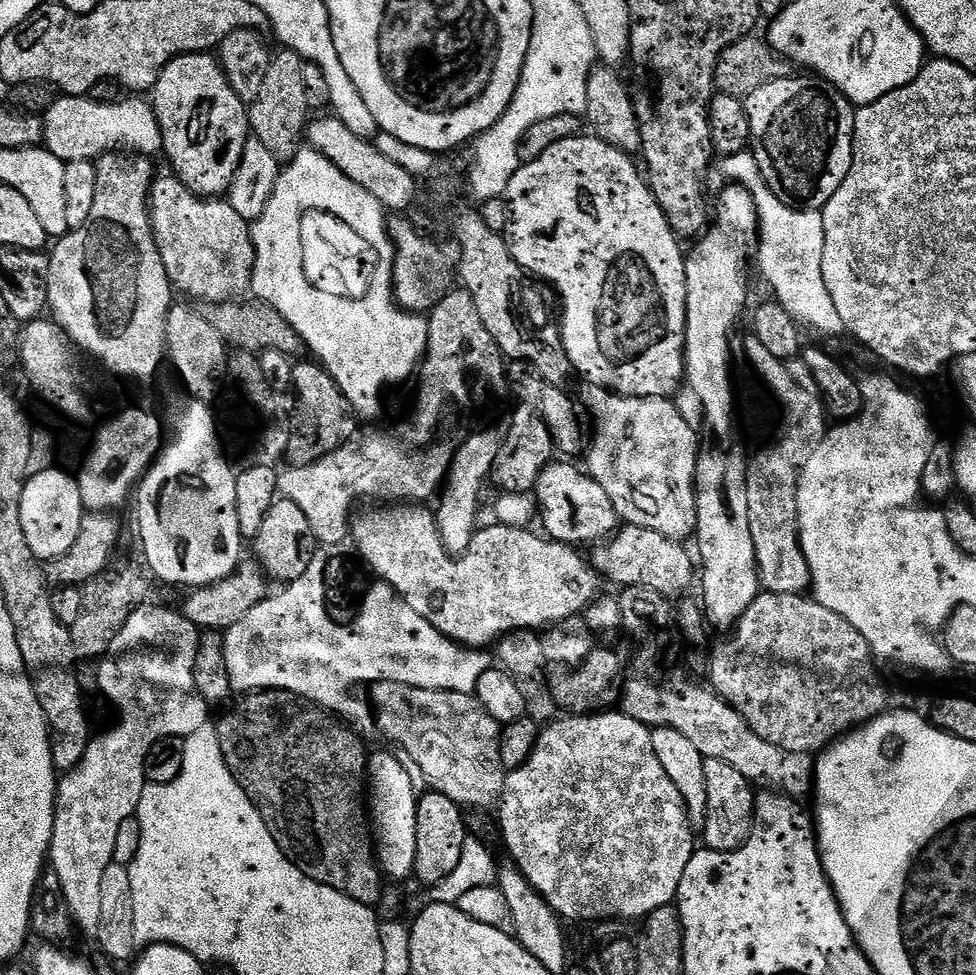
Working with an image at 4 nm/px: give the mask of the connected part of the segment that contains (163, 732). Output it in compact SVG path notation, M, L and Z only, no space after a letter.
M145 602L138 610L134 610L134 614L130 614L130 618L126 618L126 626L122 626L118 638L114 638L110 650L99 661L100 672L97 671L95 673L99 691L104 691L105 694L108 695L109 702L120 711L120 721L118 721L109 732L102 733L97 740L96 737L89 739L88 749L80 765L77 768L73 768L71 772L63 773L63 775L59 777L56 785L56 817L54 818L54 830L52 831L50 866L58 872L65 902L68 903L69 910L72 912L75 927L79 929L81 933L84 931L96 934L100 931L100 923L102 922L102 874L106 874L106 866L114 863L112 855L114 854L114 841L118 839L118 829L122 827L122 822L126 822L135 817L136 808L140 805L142 790L146 783L144 779L146 754L150 754L154 742L158 742L162 738L170 738L171 736L183 738L194 734L199 728L205 727L205 725L209 723L208 712L210 712L210 705L204 701L202 694L198 694L198 690L194 686L194 658L198 654L201 629L194 627L194 625L184 617L183 611L176 610L176 612L171 612L170 609L163 608L160 604L152 603L153 602Z

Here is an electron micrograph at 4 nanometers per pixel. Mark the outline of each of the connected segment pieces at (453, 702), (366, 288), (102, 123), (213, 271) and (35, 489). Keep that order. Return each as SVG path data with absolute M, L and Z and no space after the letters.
M385 680L371 685L370 692L378 732L380 728L399 751L414 758L431 791L452 799L464 810L492 810L499 805L506 775L500 753L502 726L486 714L473 693L411 688L402 682Z
M318 206L302 222L304 234L304 266L308 278L314 282L314 290L328 294L333 299L351 303L368 297L380 273L379 252L376 252L373 240L368 240L360 226L344 220L340 213L329 207Z
M61 95L59 98L53 99L52 104L48 107L48 111L44 113L42 119L44 122L44 142L43 147L48 149L50 154L54 154L62 161L82 162L83 160L91 160L93 162L100 159L100 157L105 156L108 152L122 151L129 154L139 154L141 156L146 156L149 158L155 157L155 152L158 153L164 147L164 139L162 138L162 130L160 129L160 123L156 117L156 112L153 110L151 103L144 98L128 98L132 100L127 100L127 98L121 99L119 102L114 104L101 104L97 100L91 100L88 96L65 96Z
M157 175L153 179L150 211L158 254L162 254L162 266L166 266L166 274L172 279L173 289L177 293L185 292L197 302L205 304L239 301L247 297L252 287L252 271L256 260L249 221L244 220L227 199L200 196L197 192L191 192L176 175L167 175Z
M53 466L29 476L22 490L23 533L26 534L30 550L41 562L58 558L66 554L70 546L74 546L74 538L78 538L78 530L86 511L77 477L67 476L66 473L59 472L58 468Z

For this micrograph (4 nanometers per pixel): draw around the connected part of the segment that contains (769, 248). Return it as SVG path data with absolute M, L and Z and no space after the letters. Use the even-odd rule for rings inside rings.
M751 151L739 152L733 156L725 156L719 161L720 168L728 182L735 182L739 187L752 193L756 203L756 218L758 221L758 249L760 248L760 272L768 279L772 287L775 299L801 325L809 324L828 336L836 336L845 331L842 318L838 318L838 310L834 310L834 298L830 298L830 290L826 290L826 278L822 278L822 248L824 246L824 217L819 211L805 210L803 208L792 208L784 204L766 186L766 178L762 178L762 170L758 170L756 159L752 157Z

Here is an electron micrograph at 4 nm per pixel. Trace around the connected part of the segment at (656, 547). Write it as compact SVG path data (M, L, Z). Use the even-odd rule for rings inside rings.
M624 524L615 535L591 549L590 563L607 583L609 580L612 584L620 584L621 589L646 586L650 590L658 590L658 594L676 598L684 594L679 592L686 591L692 584L694 556L684 547L681 541L666 538L666 534L658 534L658 530Z

